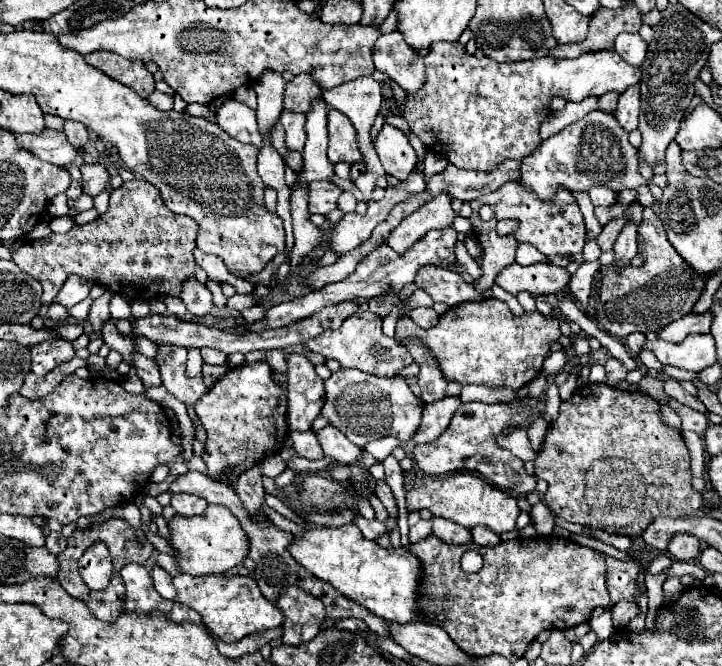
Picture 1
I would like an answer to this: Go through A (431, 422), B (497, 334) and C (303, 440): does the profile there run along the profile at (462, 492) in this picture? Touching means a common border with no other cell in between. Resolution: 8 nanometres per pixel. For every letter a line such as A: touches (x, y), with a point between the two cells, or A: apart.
A: apart
B: apart
C: apart

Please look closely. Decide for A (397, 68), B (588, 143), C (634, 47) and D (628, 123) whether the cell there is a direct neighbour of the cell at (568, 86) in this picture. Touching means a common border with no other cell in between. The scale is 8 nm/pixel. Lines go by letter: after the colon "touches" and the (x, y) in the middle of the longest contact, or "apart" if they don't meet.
A: touches (424, 74)
B: touches (531, 151)
C: touches (623, 59)
D: touches (629, 86)

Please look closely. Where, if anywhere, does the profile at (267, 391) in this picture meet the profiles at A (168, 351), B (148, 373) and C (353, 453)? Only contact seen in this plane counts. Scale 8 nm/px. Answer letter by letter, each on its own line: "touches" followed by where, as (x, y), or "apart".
A: touches (200, 398)
B: apart
C: apart

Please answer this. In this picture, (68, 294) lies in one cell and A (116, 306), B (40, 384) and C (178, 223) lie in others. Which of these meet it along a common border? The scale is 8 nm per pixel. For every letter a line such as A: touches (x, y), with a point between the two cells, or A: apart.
A: apart
B: apart
C: touches (67, 277)

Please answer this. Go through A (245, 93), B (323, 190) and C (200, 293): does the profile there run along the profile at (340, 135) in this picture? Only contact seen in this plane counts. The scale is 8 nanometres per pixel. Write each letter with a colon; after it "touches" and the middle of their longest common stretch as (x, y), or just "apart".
A: apart
B: apart
C: apart

